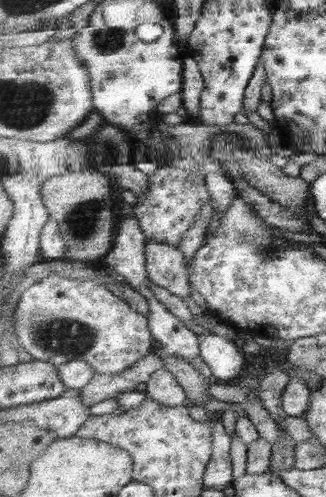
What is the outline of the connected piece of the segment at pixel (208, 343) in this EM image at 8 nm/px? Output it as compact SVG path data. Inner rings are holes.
M206 332L200 335L201 338L201 358L208 363L212 369L214 377L230 381L244 371L246 359L244 353L234 345L232 340L228 340L213 332Z

